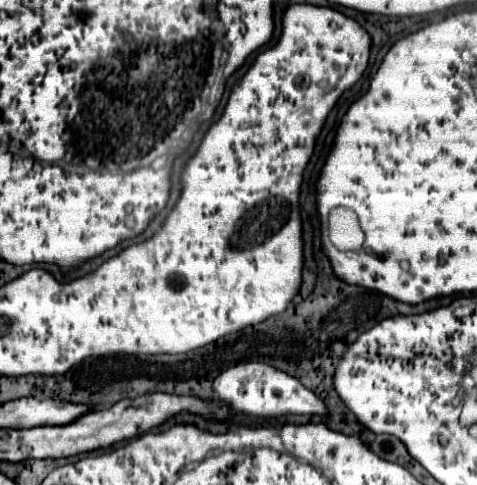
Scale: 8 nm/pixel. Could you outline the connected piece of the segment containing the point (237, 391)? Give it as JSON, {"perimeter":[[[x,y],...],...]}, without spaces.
{"perimeter":[[[237,363],[235,367],[227,367],[213,379],[213,393],[219,401],[227,403],[231,411],[237,413],[253,413],[259,417],[279,417],[287,413],[299,415],[327,415],[323,401],[301,385],[299,379],[287,375],[265,363]]]}

